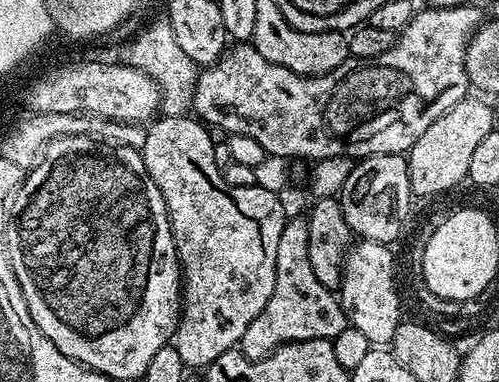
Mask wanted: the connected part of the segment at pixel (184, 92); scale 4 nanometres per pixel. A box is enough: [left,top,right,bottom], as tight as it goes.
[122,18,200,116]

